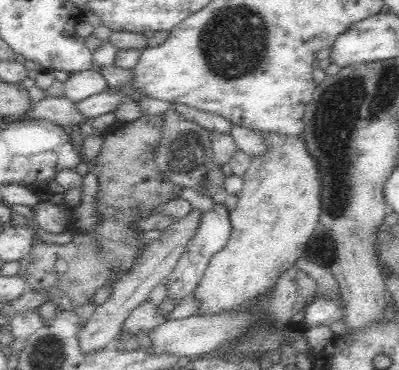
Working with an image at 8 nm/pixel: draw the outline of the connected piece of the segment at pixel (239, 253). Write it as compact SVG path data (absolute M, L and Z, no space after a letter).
M303 129L294 134L256 130L264 152L250 156L250 164L242 173L242 189L230 214L232 236L228 244L209 260L210 264L195 289L196 298L202 301L199 311L220 311L242 304L270 286L281 270L296 265L309 249L309 242L316 234L322 214L323 180L320 162L310 152Z

